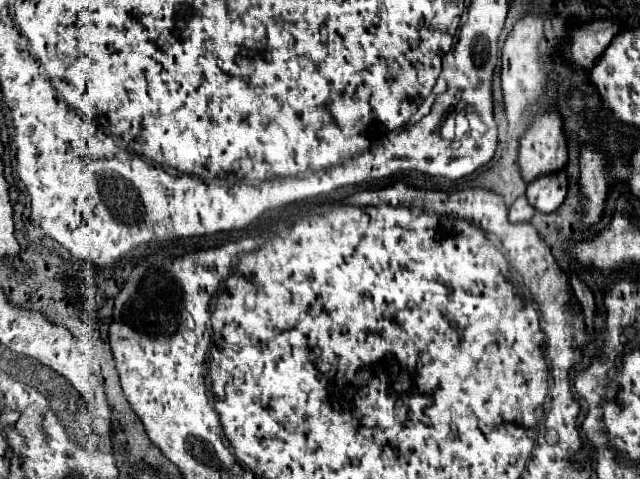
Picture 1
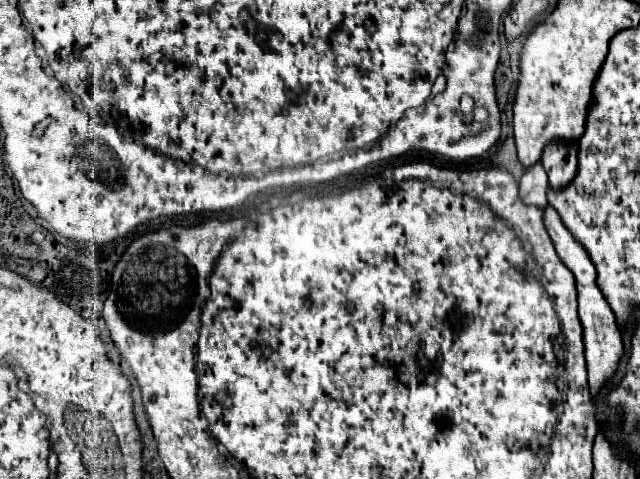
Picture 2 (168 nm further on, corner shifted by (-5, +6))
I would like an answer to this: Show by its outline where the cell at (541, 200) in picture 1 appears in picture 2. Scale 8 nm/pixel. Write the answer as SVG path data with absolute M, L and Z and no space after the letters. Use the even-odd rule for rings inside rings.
M554 141L544 147L542 165L548 173L552 187L564 187L570 183L570 179L576 175L576 163L578 163L578 143L566 143L566 141Z

